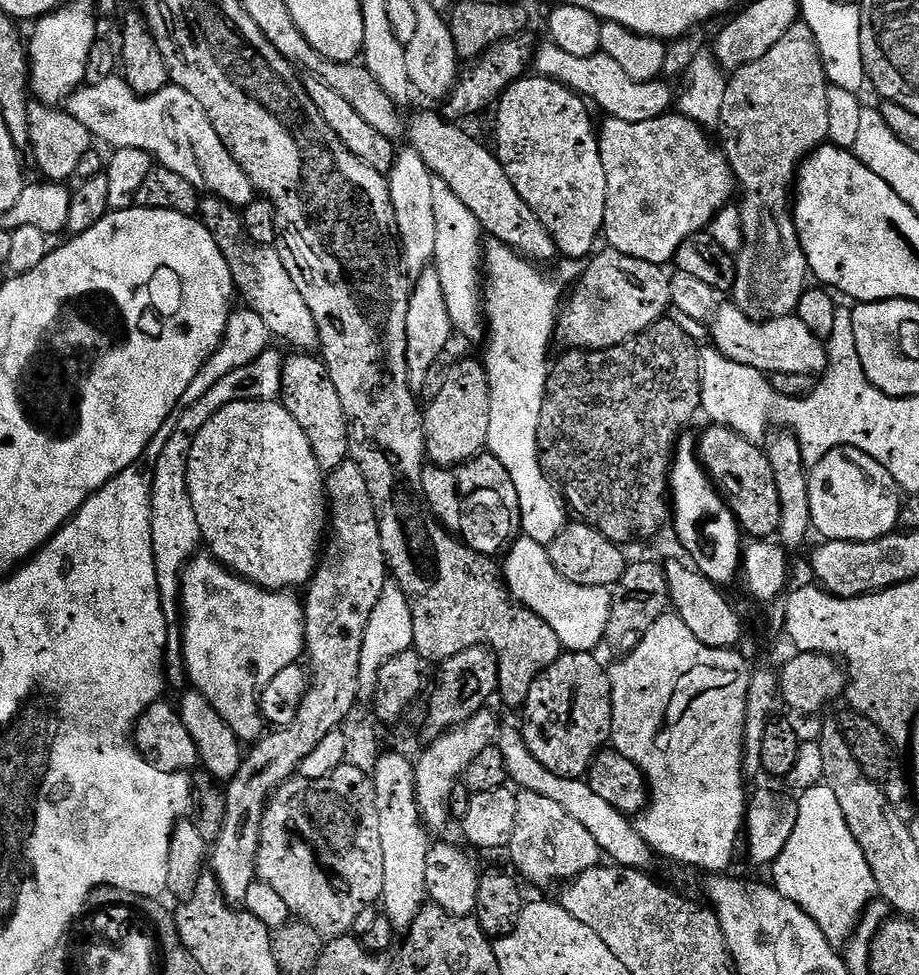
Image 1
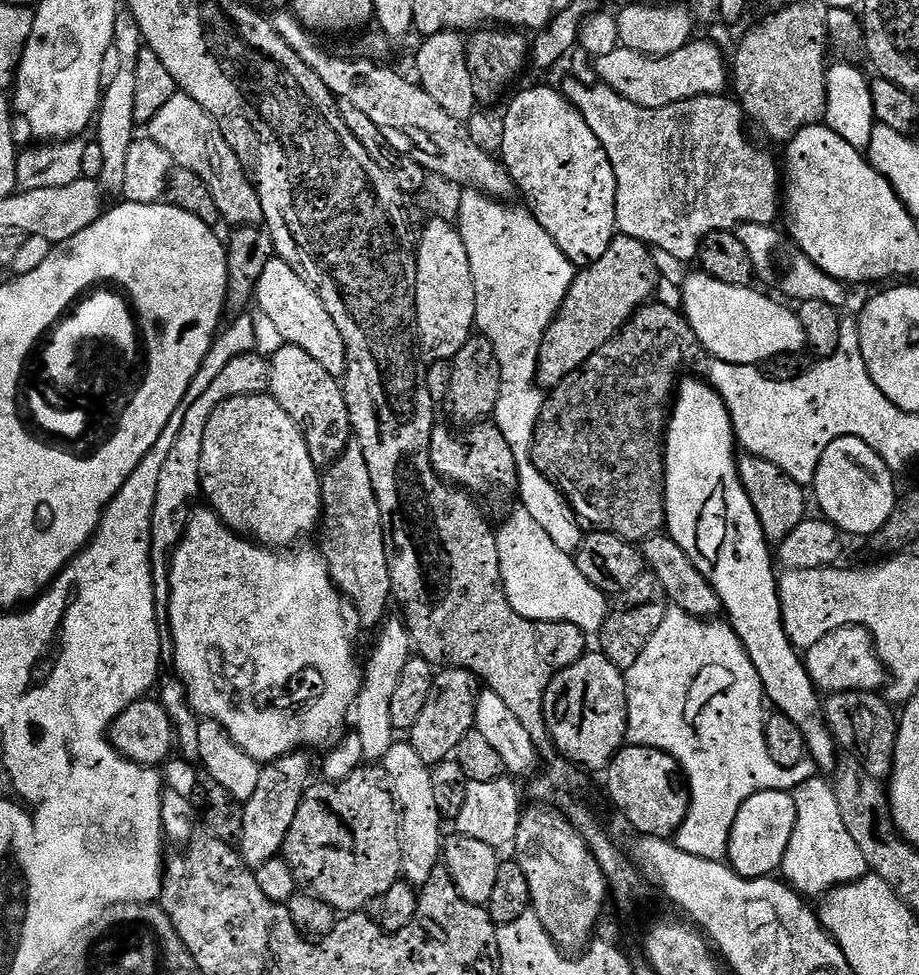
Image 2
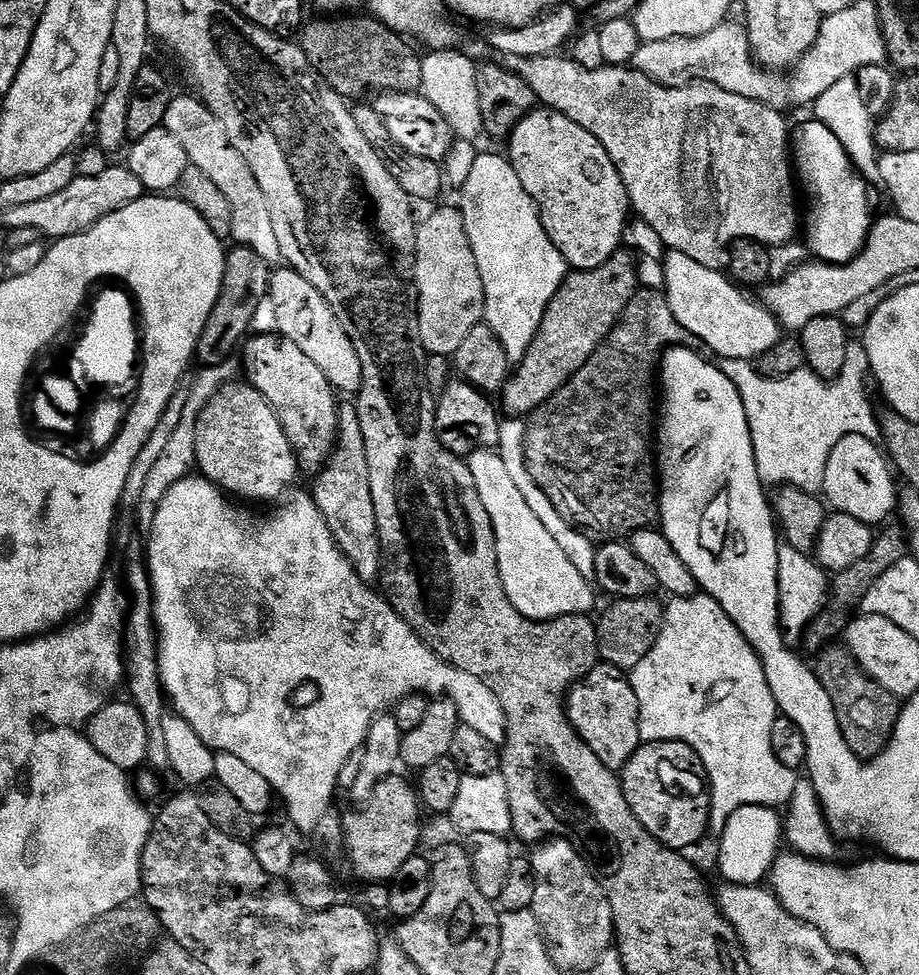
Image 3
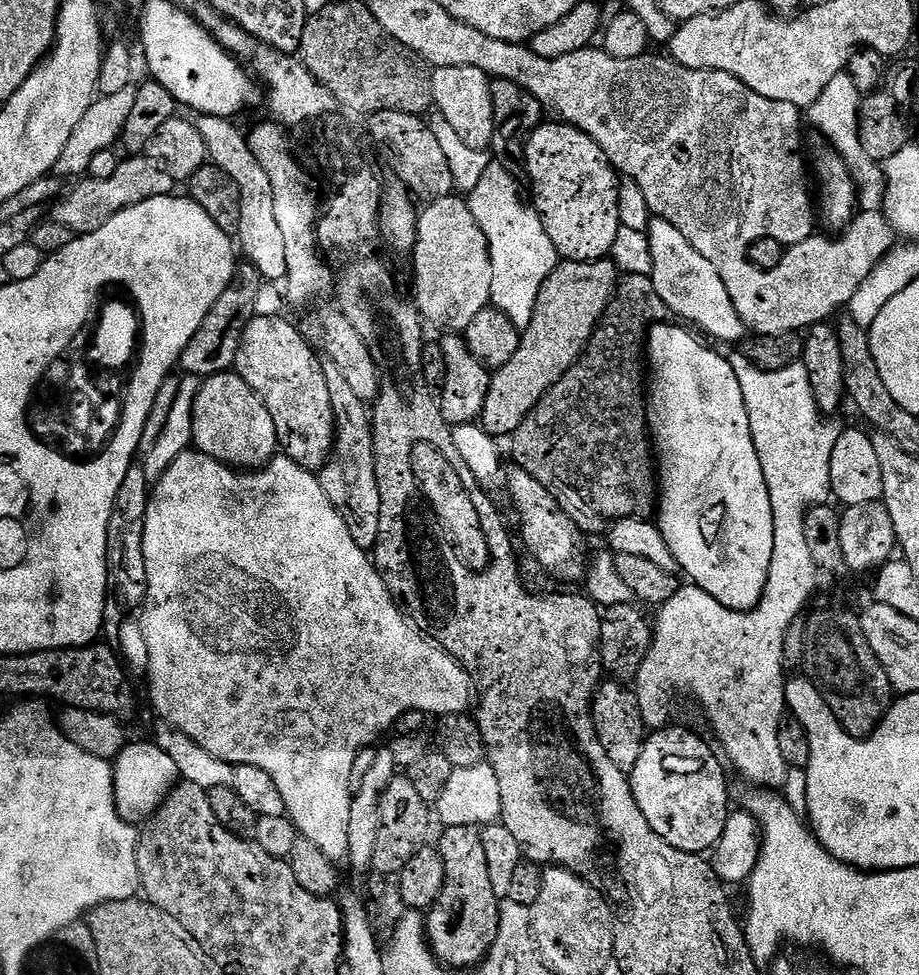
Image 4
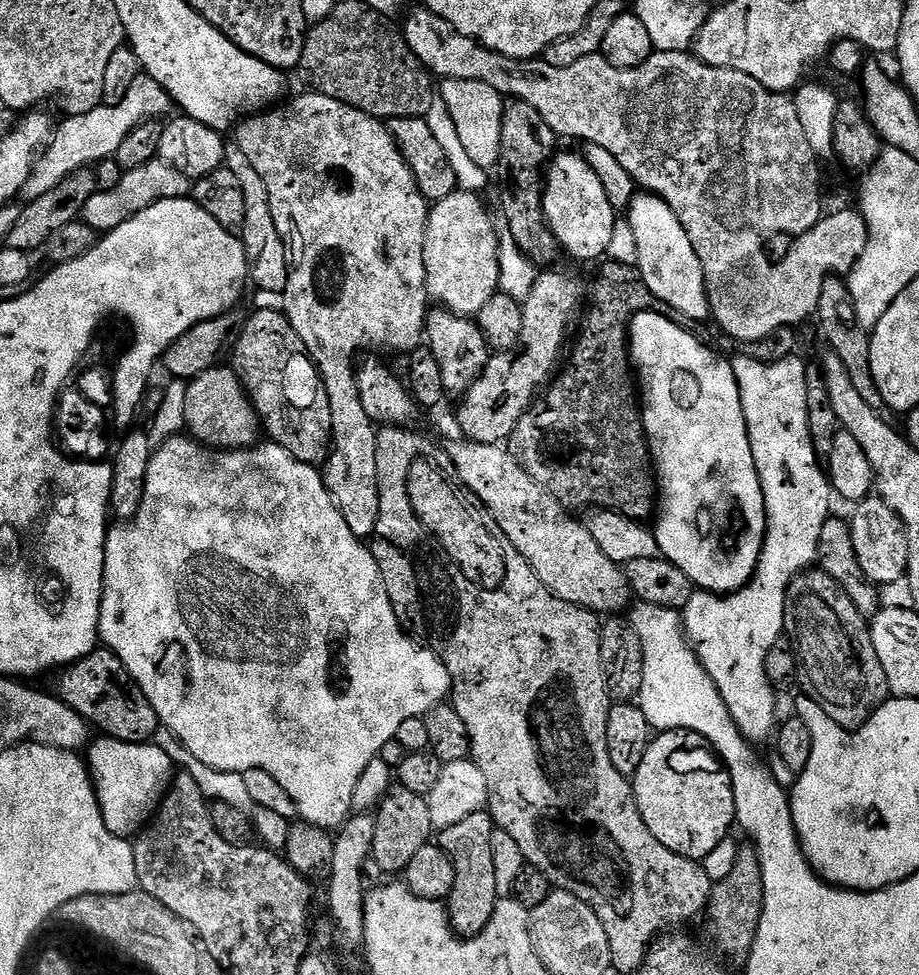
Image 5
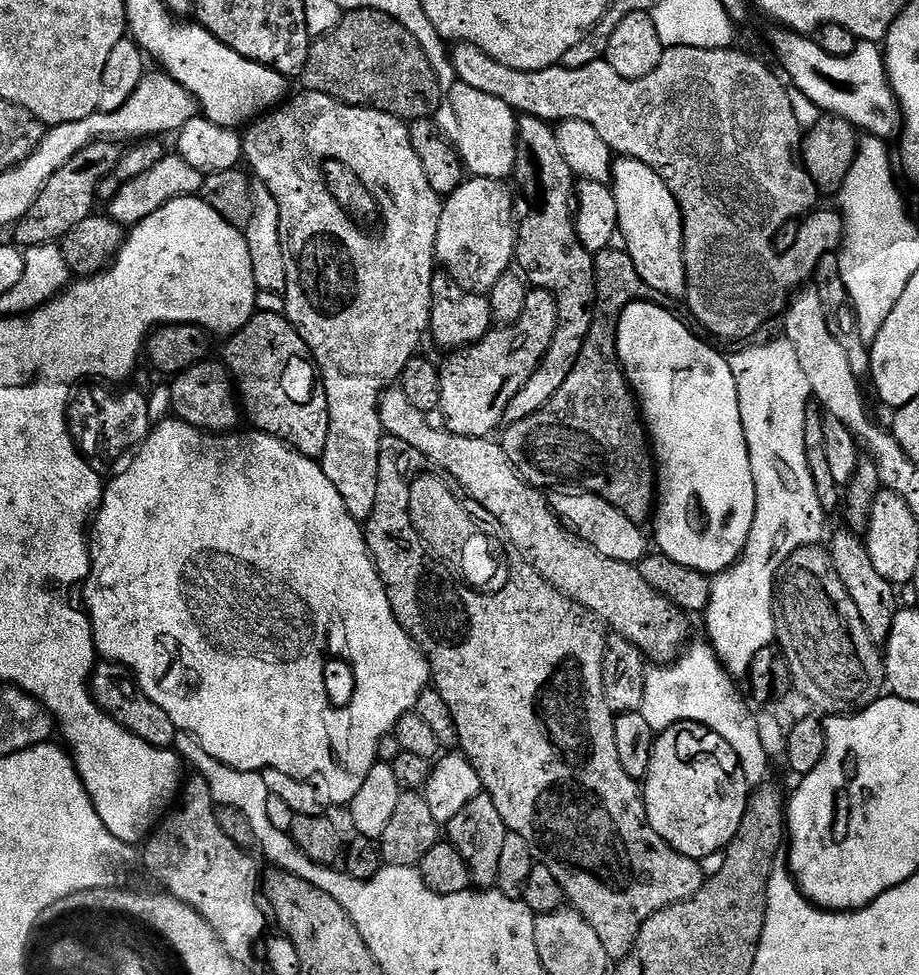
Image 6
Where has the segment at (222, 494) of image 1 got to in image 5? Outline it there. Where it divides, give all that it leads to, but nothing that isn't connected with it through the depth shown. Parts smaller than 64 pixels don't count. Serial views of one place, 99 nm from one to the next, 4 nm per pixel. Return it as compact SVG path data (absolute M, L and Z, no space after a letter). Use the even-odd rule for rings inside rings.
M231 367L206 370L206 374L198 374L198 378L187 381L187 385L184 423L191 439L209 448L221 450L251 448L257 443L256 435L262 432L260 418Z

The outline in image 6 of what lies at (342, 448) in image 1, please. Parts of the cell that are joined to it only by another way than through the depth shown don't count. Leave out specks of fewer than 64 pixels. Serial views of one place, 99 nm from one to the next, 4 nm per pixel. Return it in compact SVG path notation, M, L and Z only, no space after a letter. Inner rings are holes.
M257 311L242 330L227 337L224 348L223 363L226 365L238 393L243 415L249 420L251 427L258 432L265 432L288 445L293 452L301 452L304 456L323 457L326 450L326 438L330 430L328 403L326 394L318 379L318 369L309 353L306 342L298 334L298 330L288 321L287 315L279 312Z

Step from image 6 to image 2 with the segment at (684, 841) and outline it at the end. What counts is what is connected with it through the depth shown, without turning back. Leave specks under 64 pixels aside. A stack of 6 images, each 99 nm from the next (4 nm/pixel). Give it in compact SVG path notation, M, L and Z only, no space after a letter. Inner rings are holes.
M625 746L620 753L610 762L606 769L608 776L608 796L612 804L633 824L635 830L641 836L658 836L661 838L675 837L676 832L682 826L682 822L688 813L688 793L679 764L672 759L670 754L659 752L653 748L637 748Z

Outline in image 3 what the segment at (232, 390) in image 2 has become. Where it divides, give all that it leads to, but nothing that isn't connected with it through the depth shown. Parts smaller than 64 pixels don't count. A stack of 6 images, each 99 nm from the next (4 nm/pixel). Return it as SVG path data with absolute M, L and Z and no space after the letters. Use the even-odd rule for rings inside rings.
M233 358L218 366L201 367L199 371L196 380L191 381L190 398L182 409L182 419L174 429L174 435L171 436L170 442L163 448L158 462L150 470L149 477L146 478L146 487L142 490L142 498L138 505L140 520L144 526L151 526L154 522L154 518L158 514L158 506L162 506L162 498L166 498L166 494L170 494L170 486L174 486L185 480L187 476L193 475L196 468L194 438L198 434L198 418L202 414L202 410L206 410L206 402L210 402L210 398L214 398L214 394L218 394L218 390L222 390L227 384L233 383L241 375L242 364L239 359Z

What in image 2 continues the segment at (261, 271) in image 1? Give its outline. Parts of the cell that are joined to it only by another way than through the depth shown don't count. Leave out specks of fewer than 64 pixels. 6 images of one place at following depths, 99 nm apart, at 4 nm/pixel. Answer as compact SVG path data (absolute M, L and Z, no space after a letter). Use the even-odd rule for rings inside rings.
M273 258L266 262L262 278L258 278L254 300L257 305L260 303L265 318L272 323L273 330L281 336L284 344L306 350L306 354L310 354L310 358L314 358L314 362L326 370L326 374L343 377L346 370L346 342L342 342L342 334L338 334L338 326L334 326L334 318L330 318L326 306L322 306L322 298L318 298L312 287L294 274L285 260Z

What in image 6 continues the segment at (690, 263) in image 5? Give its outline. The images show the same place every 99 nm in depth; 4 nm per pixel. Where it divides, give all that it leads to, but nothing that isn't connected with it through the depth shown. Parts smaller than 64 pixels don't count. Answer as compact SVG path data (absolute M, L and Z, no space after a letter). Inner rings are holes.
M627 158L617 159L613 163L610 187L616 203L618 236L621 241L624 239L623 247L634 262L638 274L646 282L646 286L652 288L653 293L683 297L688 286L684 265L684 221L680 218L680 207L674 194L670 194L666 182L657 172L650 170L650 166L640 160Z

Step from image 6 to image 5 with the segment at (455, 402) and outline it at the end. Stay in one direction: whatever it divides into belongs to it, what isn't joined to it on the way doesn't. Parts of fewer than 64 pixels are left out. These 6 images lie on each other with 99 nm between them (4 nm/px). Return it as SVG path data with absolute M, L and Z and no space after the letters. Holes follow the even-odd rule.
M556 270L541 271L529 296L522 301L524 325L514 355L510 358L509 353L495 353L484 367L484 372L459 401L461 404L458 404L456 416L464 431L465 441L503 445L516 423L537 399L536 391L553 379L564 339L568 336L568 327L580 308L580 284L568 272L552 271Z

